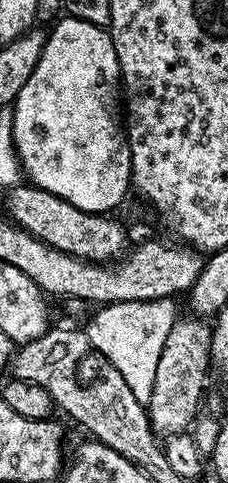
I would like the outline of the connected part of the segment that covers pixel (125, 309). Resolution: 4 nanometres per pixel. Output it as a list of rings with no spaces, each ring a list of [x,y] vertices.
[[[174,299],[161,301],[123,301],[108,303],[93,318],[90,347],[104,357],[108,365],[117,368],[132,389],[139,403],[146,405],[152,398],[153,379],[161,350],[172,326],[177,321]]]

